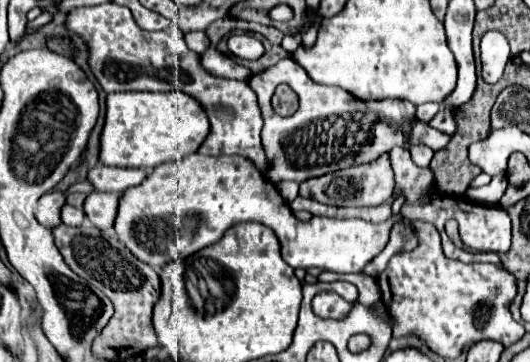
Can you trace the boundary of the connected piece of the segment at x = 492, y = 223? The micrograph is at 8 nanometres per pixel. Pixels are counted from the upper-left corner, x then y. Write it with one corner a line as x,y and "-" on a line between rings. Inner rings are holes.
393,147
393,151
391,151
391,165
393,165
393,171
395,171
397,189
403,189
405,199
407,199
403,209
401,209
401,213
407,219
431,221
439,229
439,233
441,233
443,253
449,259
455,259
455,261
461,261
461,263
477,263
477,261
481,261
481,263
499,263
499,261
493,261
485,253
489,253
489,251
505,253
509,249
509,245
511,245
511,219
509,219
509,215
501,207
481,207
481,205
473,203
471,199
467,199
465,195
459,195
459,197
439,195
433,189
433,185
431,185
433,183
433,173
429,169
417,167
411,161
409,151
405,147
-
447,219
457,219
459,221
461,239
465,241
465,245
469,245
471,249
477,249
477,251
465,251
465,249
455,247
455,243
445,233
445,221

